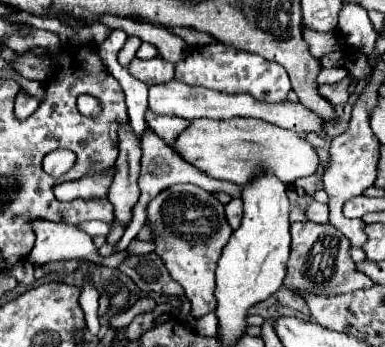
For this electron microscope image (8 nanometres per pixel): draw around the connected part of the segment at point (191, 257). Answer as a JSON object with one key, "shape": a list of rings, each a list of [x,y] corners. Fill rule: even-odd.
{"shape":[[[176,184],[160,192],[148,204],[148,222],[156,234],[156,254],[164,260],[172,278],[184,288],[192,304],[192,316],[202,318],[216,310],[214,270],[232,228],[224,218],[224,206],[206,190],[194,184]]]}

